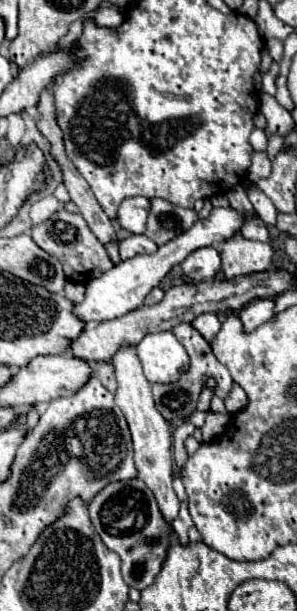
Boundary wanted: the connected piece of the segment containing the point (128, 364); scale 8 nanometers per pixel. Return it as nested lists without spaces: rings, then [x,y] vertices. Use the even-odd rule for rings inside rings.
[[[122,346],[114,358],[112,364],[116,368],[116,380],[118,380],[118,390],[116,390],[116,404],[120,406],[122,414],[128,420],[130,432],[132,432],[132,442],[134,442],[134,462],[138,470],[138,478],[146,482],[146,486],[154,492],[158,506],[168,522],[172,522],[178,516],[180,502],[172,490],[172,432],[170,426],[164,422],[160,412],[154,408],[152,400],[152,384],[146,380],[142,372],[142,362],[138,358],[136,346]]]

